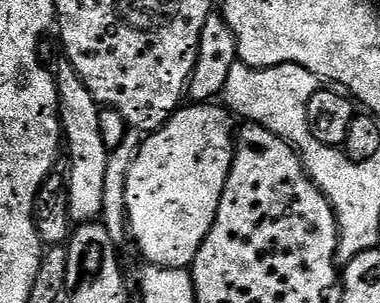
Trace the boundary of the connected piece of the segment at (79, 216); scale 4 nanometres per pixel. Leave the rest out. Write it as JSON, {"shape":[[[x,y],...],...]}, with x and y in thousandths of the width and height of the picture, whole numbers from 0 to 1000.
{"shape":[[[155,195],[153,215],[139,215],[142,281],[153,300],[153,396],[163,406],[163,446],[168,452],[168,488],[184,498],[184,581],[179,578],[179,680],[184,683],[184,723],[197,743],[232,739],[255,729],[268,706],[274,680],[274,587],[284,578],[284,521],[274,462],[263,442],[263,350],[242,323],[232,284],[200,244],[200,231],[184,215],[182,198]]]}

